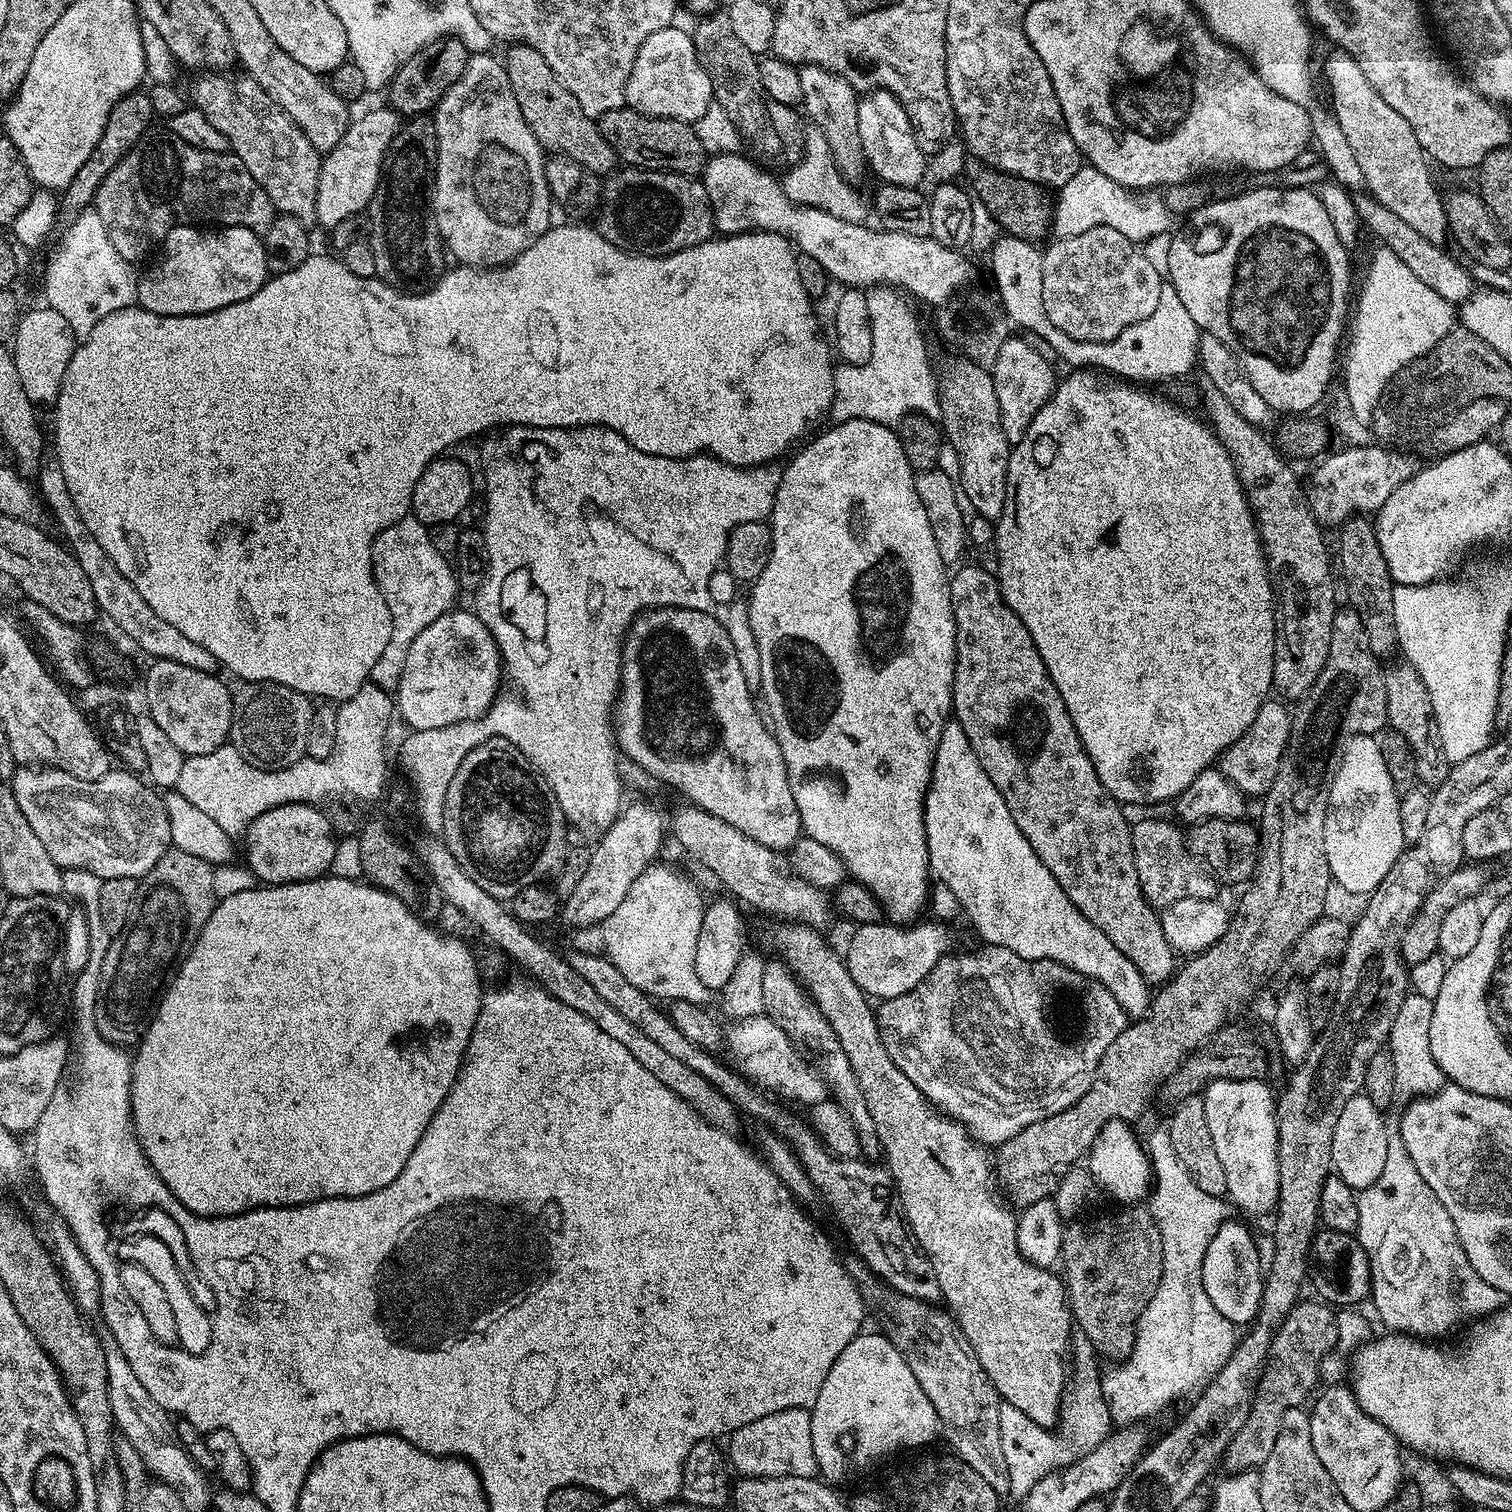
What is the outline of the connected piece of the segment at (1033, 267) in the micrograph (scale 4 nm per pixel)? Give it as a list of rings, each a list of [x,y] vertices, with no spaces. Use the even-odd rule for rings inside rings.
[[[1000,234],[992,244],[994,292],[999,296],[1009,321],[1015,327],[1017,324],[1033,332],[1028,334],[1037,341],[1045,340],[1069,364],[1069,369],[1090,368],[1140,386],[1156,386],[1152,384],[1159,380],[1176,380],[1186,375],[1192,367],[1197,367],[1197,344],[1201,333],[1186,306],[1182,306],[1182,298],[1178,298],[1171,282],[1165,282],[1162,286],[1162,298],[1158,298],[1158,306],[1154,306],[1154,314],[1150,314],[1150,318],[1142,318],[1142,322],[1126,326],[1126,330],[1122,330],[1122,334],[1110,342],[1082,342],[1078,338],[1070,338],[1070,334],[1058,330],[1058,326],[1046,318],[1046,302],[1042,302],[1043,261],[1044,253],[1033,241]]]

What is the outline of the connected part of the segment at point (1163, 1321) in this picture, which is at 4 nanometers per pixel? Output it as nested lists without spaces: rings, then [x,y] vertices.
[[[1160,1126],[1149,1134],[1146,1156],[1154,1177],[1146,1207],[1158,1226],[1158,1234],[1162,1234],[1162,1278],[1158,1282],[1154,1298],[1150,1298],[1146,1310],[1142,1310],[1140,1321],[1136,1323],[1136,1341],[1131,1355],[1119,1366],[1109,1367],[1112,1369],[1109,1372],[1107,1369],[1100,1378],[1104,1401],[1112,1415],[1113,1425],[1116,1426],[1140,1424],[1143,1420],[1166,1411],[1171,1404],[1184,1399],[1187,1401],[1203,1392],[1204,1387],[1218,1374],[1218,1370],[1226,1366],[1238,1339],[1237,1325],[1222,1318],[1222,1314],[1214,1310],[1202,1286],[1202,1258],[1206,1258],[1206,1246],[1210,1246],[1210,1238],[1214,1238],[1218,1226],[1229,1219],[1229,1201],[1206,1194],[1206,1190],[1199,1188],[1188,1177],[1188,1171],[1182,1166],[1182,1162],[1178,1162],[1178,1154],[1174,1154],[1174,1145],[1170,1143],[1167,1127]]]

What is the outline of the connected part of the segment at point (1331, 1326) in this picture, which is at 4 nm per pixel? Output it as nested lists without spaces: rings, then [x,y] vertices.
[[[1311,1299],[1296,1303],[1286,1322],[1282,1322],[1276,1332],[1264,1374],[1260,1377],[1260,1386],[1256,1390],[1252,1412],[1228,1447],[1226,1464],[1228,1460],[1232,1467],[1229,1469],[1259,1469],[1260,1465],[1266,1462],[1266,1458],[1270,1458],[1270,1450],[1274,1450],[1274,1441],[1278,1439],[1278,1429],[1282,1426],[1282,1414],[1286,1414],[1286,1410],[1301,1407],[1305,1403],[1303,1400],[1317,1391],[1316,1379],[1320,1376],[1320,1370],[1325,1367],[1323,1358],[1336,1346],[1338,1326],[1337,1313],[1319,1299]]]

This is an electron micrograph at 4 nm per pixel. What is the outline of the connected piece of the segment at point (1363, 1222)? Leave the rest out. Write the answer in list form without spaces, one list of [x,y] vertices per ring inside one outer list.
[[[1399,1131],[1388,1133],[1386,1163],[1382,1166],[1380,1180],[1374,1182],[1374,1186],[1359,1189],[1356,1201],[1358,1226],[1354,1235],[1368,1256],[1372,1275],[1370,1304],[1376,1307],[1381,1322],[1388,1327],[1385,1329],[1408,1338],[1432,1342],[1435,1336],[1444,1336],[1467,1320],[1476,1320],[1479,1316],[1491,1317],[1505,1307],[1504,1293],[1494,1290],[1490,1282],[1482,1282],[1474,1266],[1470,1266],[1470,1258],[1466,1258],[1466,1250],[1462,1250],[1454,1222],[1450,1222],[1450,1214],[1446,1214],[1446,1206],[1438,1202],[1434,1190],[1430,1190],[1422,1174],[1418,1174],[1418,1166],[1410,1162],[1410,1154],[1406,1154]]]

